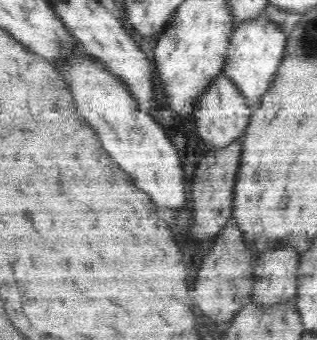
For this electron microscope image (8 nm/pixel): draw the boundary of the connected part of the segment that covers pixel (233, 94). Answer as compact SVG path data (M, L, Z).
M223 69L211 78L196 99L194 110L200 138L209 146L227 146L232 139L243 136L249 124L252 108L247 104L246 96L239 90L237 82Z

